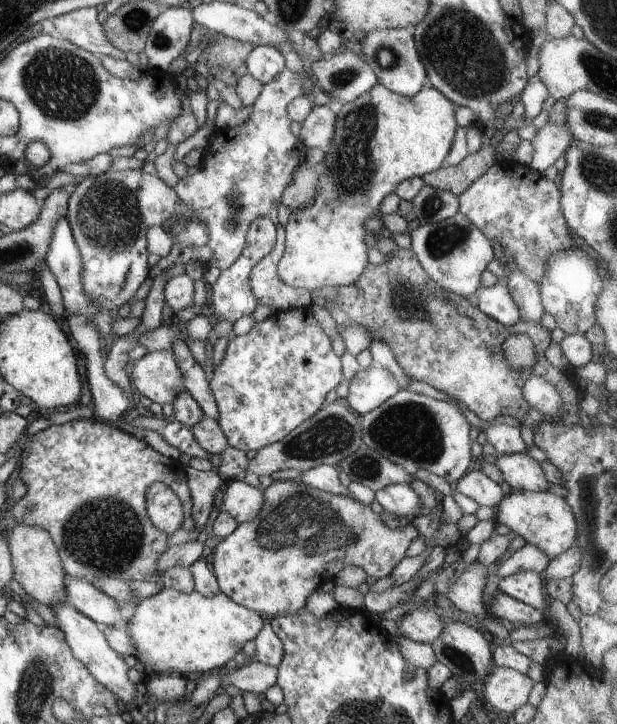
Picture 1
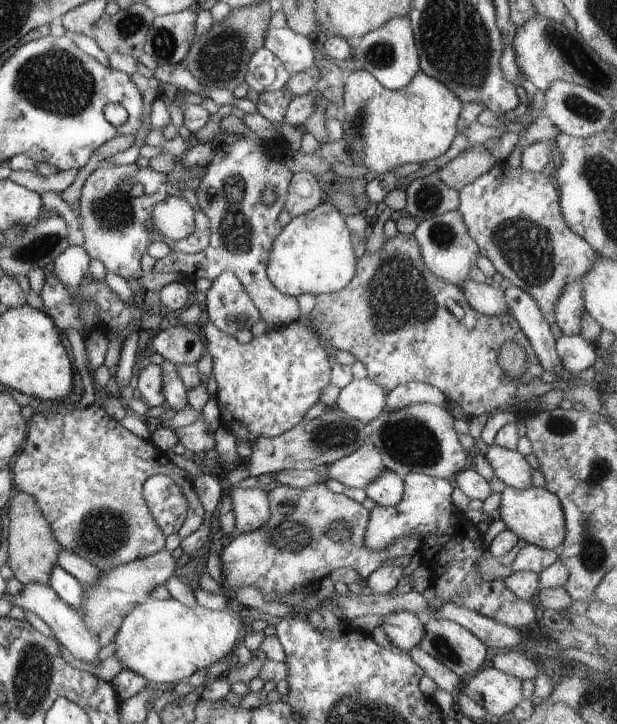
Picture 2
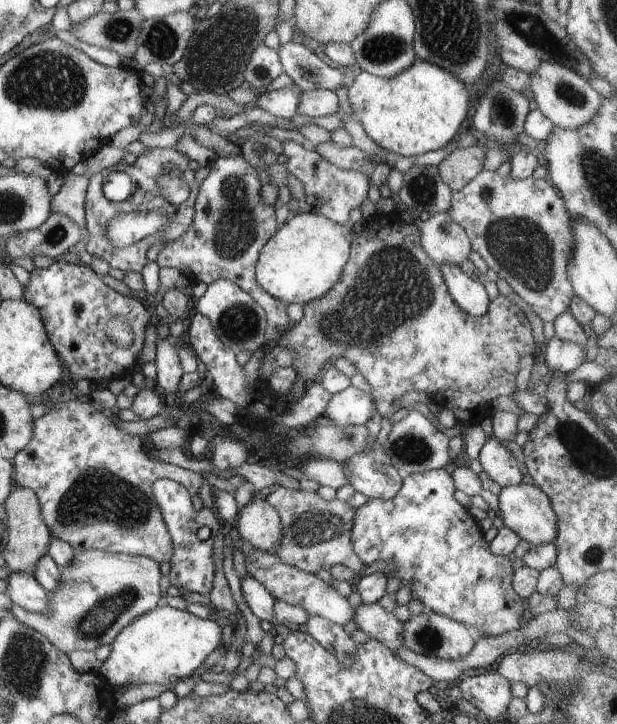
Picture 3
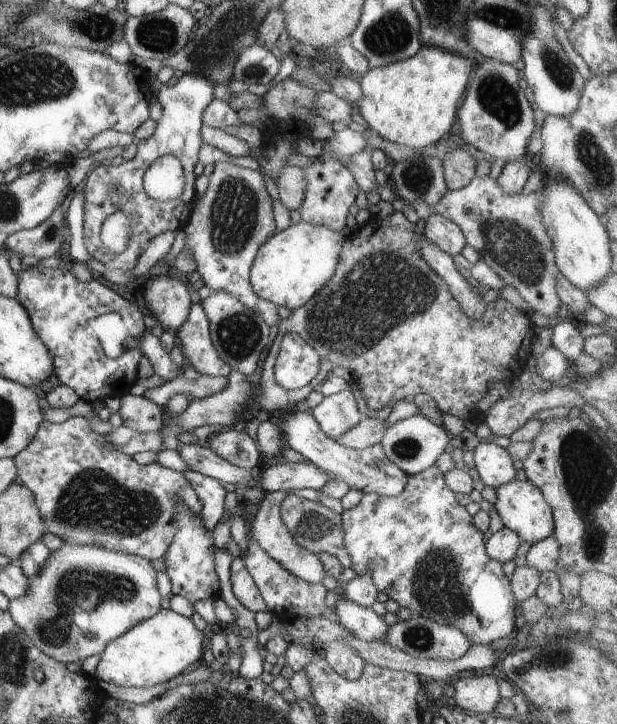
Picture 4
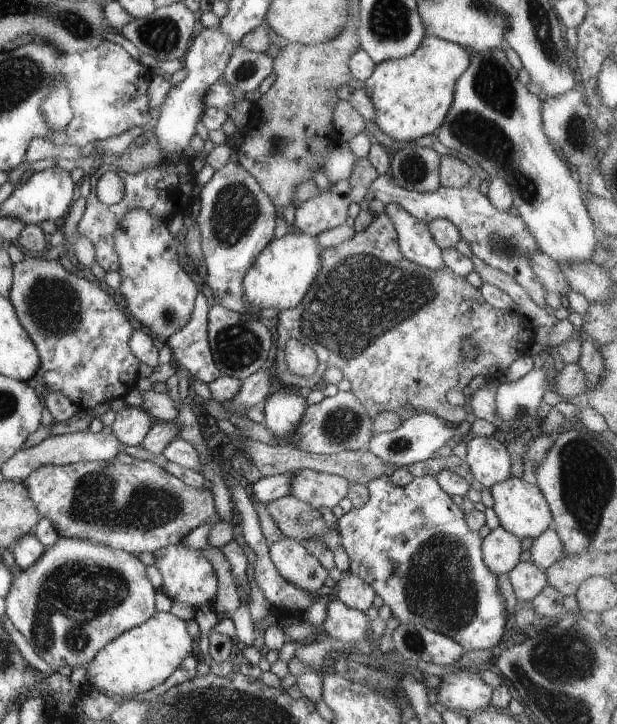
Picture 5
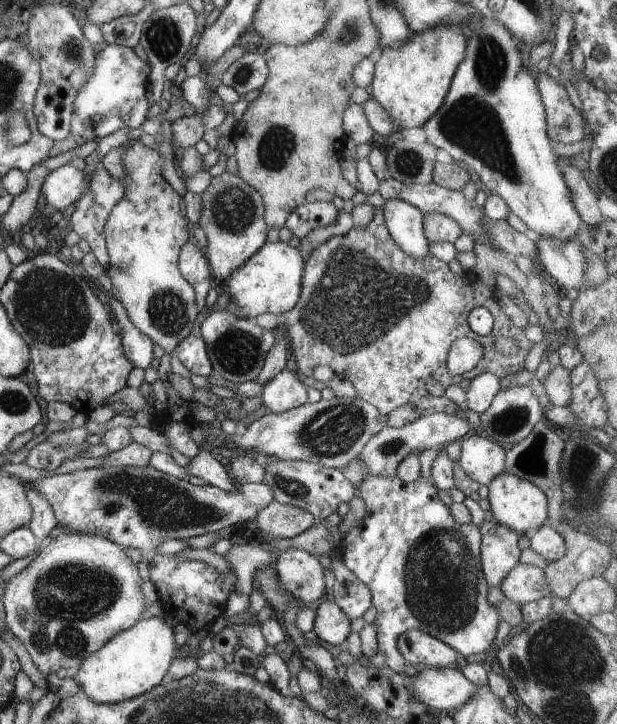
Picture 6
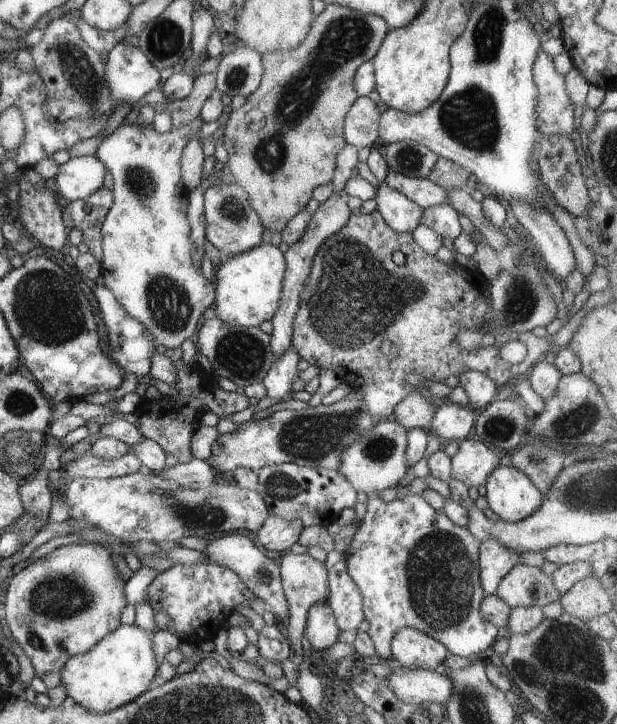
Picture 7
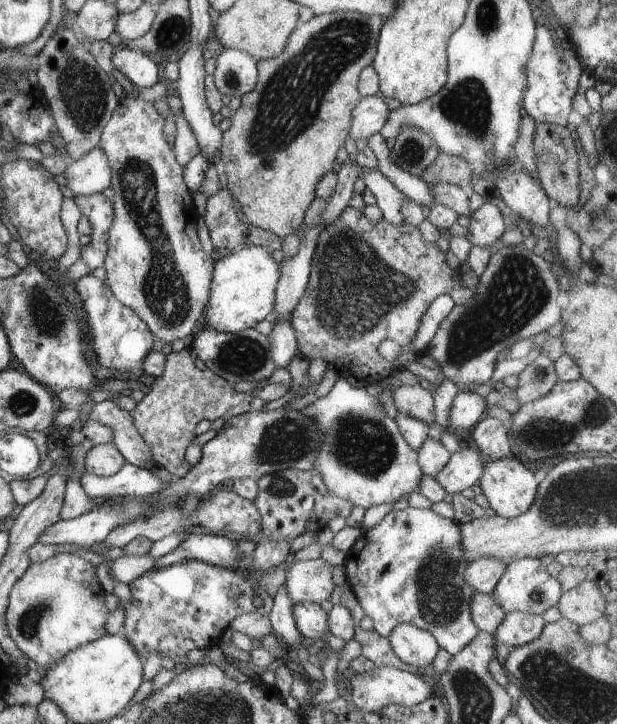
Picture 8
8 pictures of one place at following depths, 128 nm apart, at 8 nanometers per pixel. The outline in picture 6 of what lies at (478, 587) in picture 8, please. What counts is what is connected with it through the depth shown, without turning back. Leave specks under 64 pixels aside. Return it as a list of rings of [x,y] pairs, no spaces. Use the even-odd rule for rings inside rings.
[[[495,519],[485,521],[481,533],[481,565],[488,587],[501,585],[506,576],[519,564],[521,556],[518,541],[521,538],[514,530],[500,525]]]

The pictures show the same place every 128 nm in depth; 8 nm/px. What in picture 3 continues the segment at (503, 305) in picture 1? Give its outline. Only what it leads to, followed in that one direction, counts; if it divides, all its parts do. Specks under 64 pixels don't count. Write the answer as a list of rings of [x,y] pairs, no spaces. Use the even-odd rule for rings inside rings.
[[[442,264],[440,272],[447,286],[447,291],[456,301],[460,310],[474,318],[482,318],[489,308],[490,296],[486,292],[483,278],[464,274],[461,267]]]

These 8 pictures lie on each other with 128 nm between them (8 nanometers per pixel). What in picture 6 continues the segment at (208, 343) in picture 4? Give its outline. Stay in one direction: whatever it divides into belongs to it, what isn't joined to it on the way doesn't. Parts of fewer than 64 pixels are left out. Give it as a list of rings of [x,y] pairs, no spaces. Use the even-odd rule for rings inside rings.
[[[192,239],[182,246],[178,269],[182,277],[186,278],[194,288],[197,305],[204,307],[208,291],[212,288],[214,281],[204,250],[195,240]],[[190,334],[169,354],[178,356],[182,364],[193,374],[209,377],[213,372],[206,342],[200,334]]]

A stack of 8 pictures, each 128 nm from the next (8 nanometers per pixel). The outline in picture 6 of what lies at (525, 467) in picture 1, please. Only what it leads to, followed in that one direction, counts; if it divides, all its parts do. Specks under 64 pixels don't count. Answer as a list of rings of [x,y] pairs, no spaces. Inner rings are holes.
[[[471,433],[462,442],[459,466],[476,485],[488,485],[506,471],[506,447]]]

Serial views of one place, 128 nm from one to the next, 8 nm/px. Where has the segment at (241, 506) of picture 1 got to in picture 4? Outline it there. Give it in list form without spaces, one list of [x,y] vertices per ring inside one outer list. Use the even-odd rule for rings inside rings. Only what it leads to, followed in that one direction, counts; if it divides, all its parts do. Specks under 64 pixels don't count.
[[[302,488],[294,491],[278,491],[274,494],[265,494],[264,500],[259,507],[254,509],[254,516],[252,516],[252,522],[250,522],[250,534],[252,538],[260,544],[266,550],[266,552],[276,561],[278,564],[282,564],[284,568],[288,569],[290,574],[295,574],[296,578],[309,582],[310,584],[321,584],[322,578],[325,576],[325,570],[320,558],[317,554],[307,551],[299,544],[296,544],[294,538],[290,534],[288,527],[284,524],[281,517],[281,502],[288,496],[288,494],[295,494],[303,499],[310,500],[312,502],[320,501],[320,492],[318,490],[310,490],[310,488]]]

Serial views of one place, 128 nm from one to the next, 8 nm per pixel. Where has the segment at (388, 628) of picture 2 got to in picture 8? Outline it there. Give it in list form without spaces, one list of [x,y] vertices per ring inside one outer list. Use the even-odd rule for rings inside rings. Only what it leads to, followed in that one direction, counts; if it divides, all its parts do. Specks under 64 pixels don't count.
[[[302,602],[293,605],[293,613],[298,632],[312,642],[327,640],[330,635],[328,630],[328,614],[320,607],[320,603]]]

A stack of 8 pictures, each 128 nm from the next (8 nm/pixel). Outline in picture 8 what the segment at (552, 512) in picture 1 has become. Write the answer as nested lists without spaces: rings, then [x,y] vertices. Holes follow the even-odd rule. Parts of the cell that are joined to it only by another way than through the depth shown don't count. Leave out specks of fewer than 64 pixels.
[[[513,454],[503,459],[486,461],[479,486],[488,499],[489,506],[494,509],[497,515],[514,518],[525,513],[532,506],[532,502],[536,500],[539,481],[540,478],[533,472],[531,465]]]

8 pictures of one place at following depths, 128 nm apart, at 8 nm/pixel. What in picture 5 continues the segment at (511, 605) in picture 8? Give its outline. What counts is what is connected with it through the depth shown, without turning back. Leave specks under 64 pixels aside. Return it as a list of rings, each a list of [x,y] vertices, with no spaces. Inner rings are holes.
[[[531,560],[520,562],[508,573],[508,576],[518,601],[532,601],[548,585],[545,569]]]

